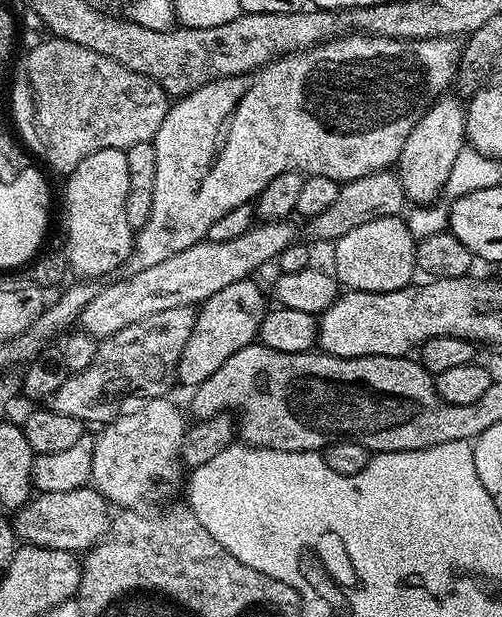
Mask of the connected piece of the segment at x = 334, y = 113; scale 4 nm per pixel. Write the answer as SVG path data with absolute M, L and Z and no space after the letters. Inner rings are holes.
M348 34L309 50L300 50L294 54L284 54L274 62L268 62L263 68L252 70L249 74L240 74L230 78L220 78L214 82L203 84L187 96L176 99L170 105L163 124L159 124L159 132L153 137L155 148L155 196L151 203L151 217L147 224L136 231L133 240L133 251L125 262L124 269L129 274L143 272L143 268L151 268L159 264L159 260L167 260L167 256L175 256L175 252L183 252L183 248L191 248L191 244L206 241L211 224L231 212L231 208L250 205L275 176L283 176L283 172L297 172L303 175L327 176L338 184L351 180L359 180L359 176L374 174L380 170L390 169L403 152L403 144L407 144L407 136L411 136L411 128L419 124L423 115L433 107L434 102L446 93L445 90L454 85L457 77L457 61L461 59L462 47L452 38L428 38L419 40L395 40L394 38L372 38L369 34Z

